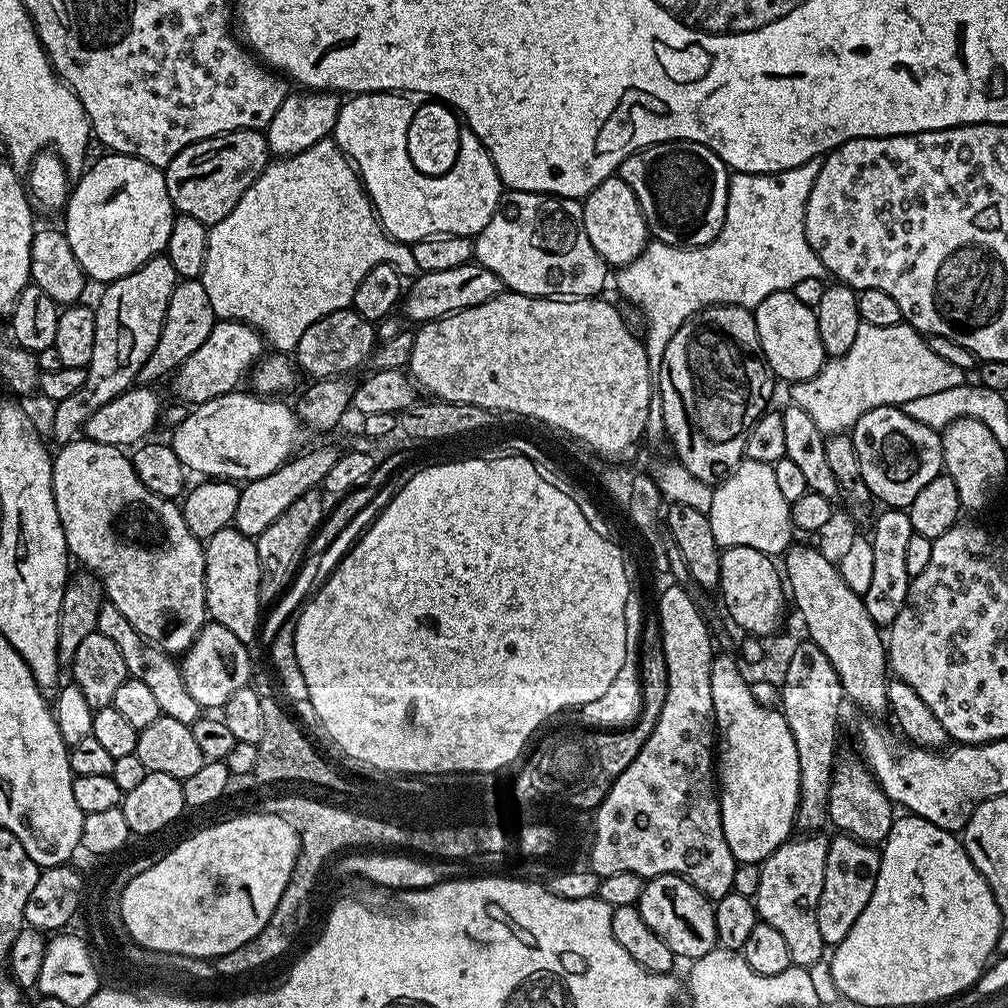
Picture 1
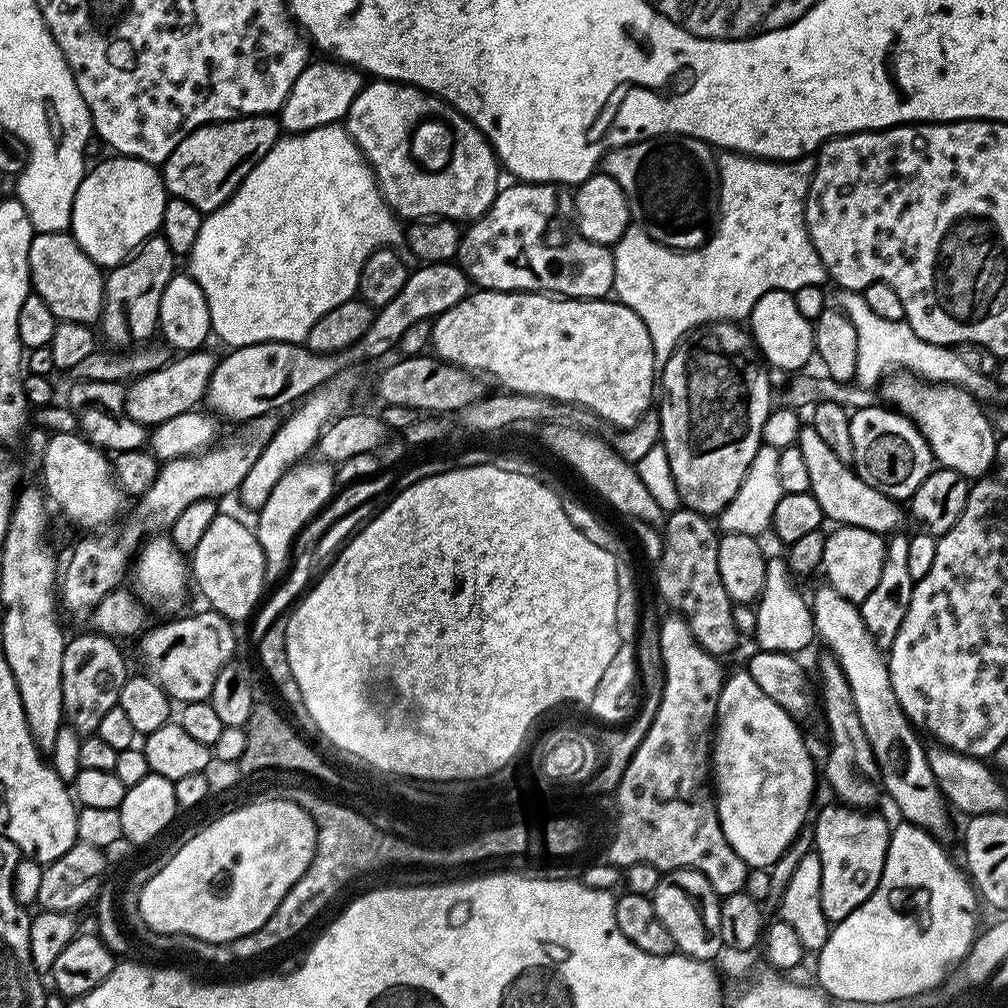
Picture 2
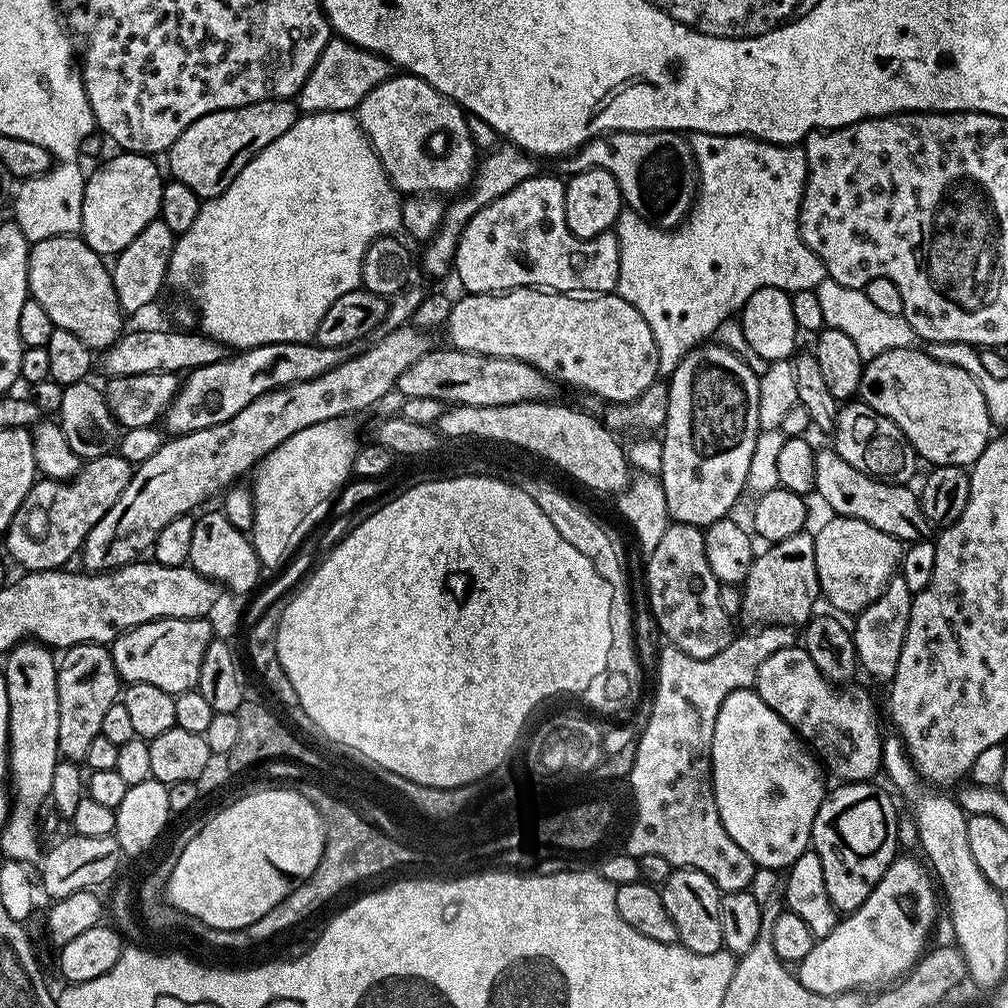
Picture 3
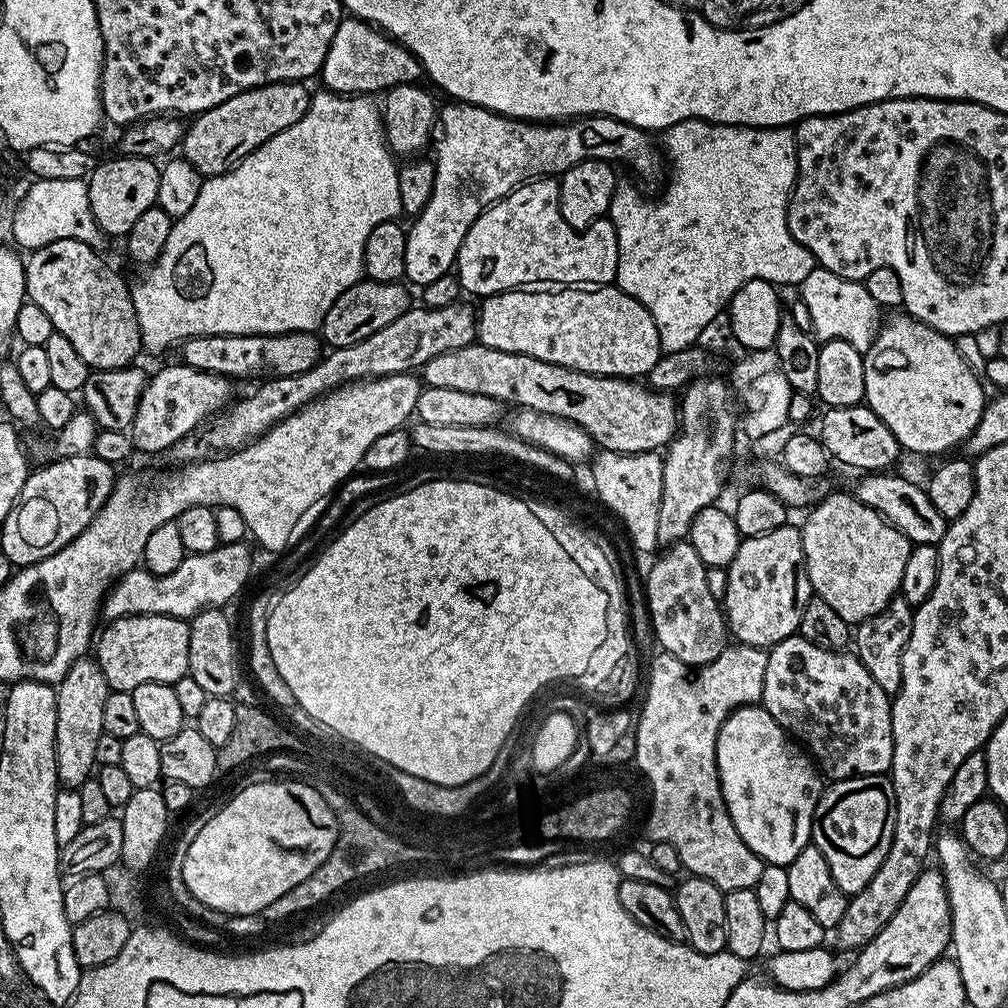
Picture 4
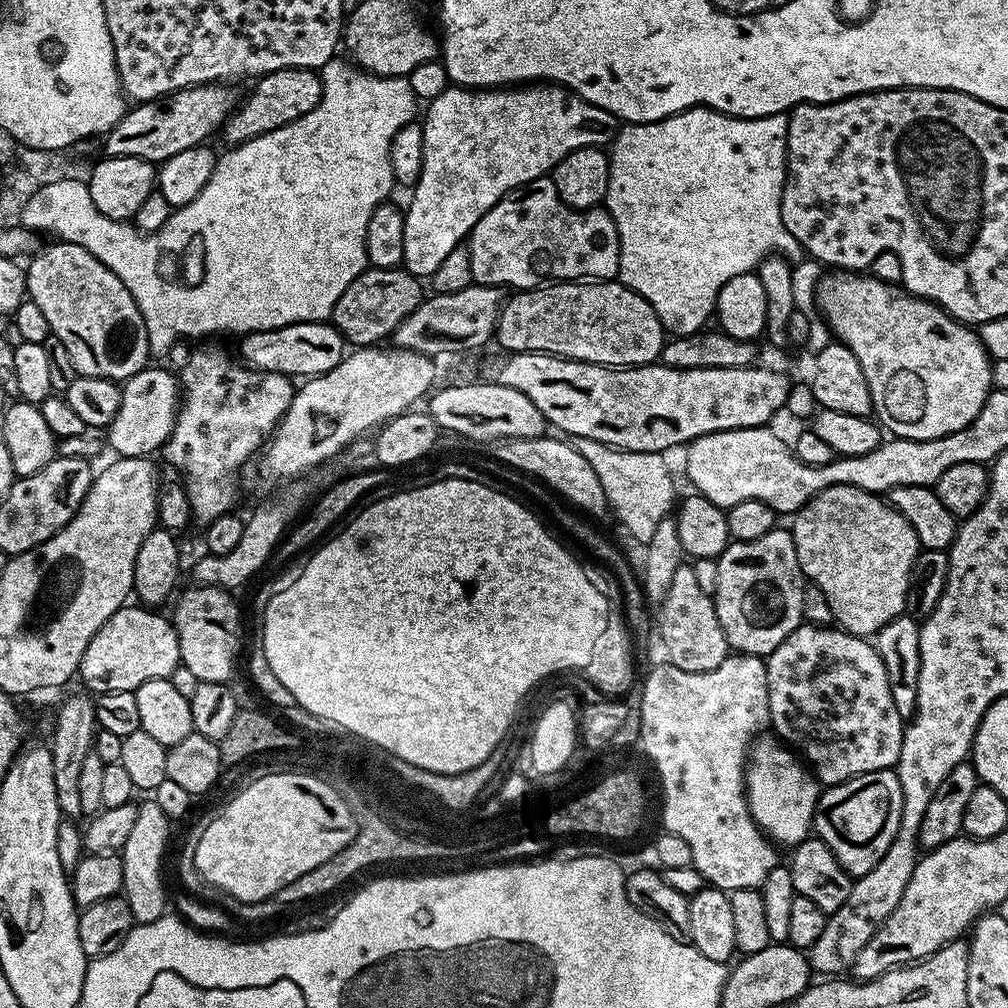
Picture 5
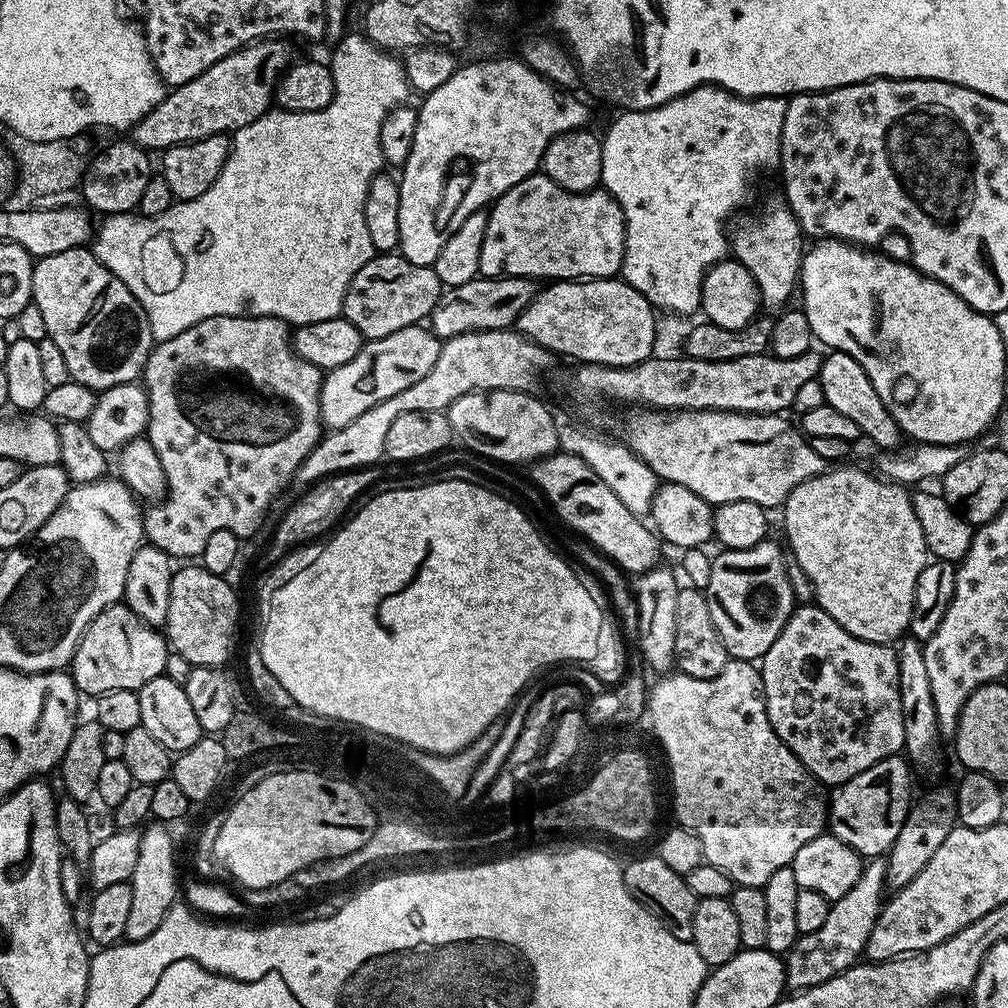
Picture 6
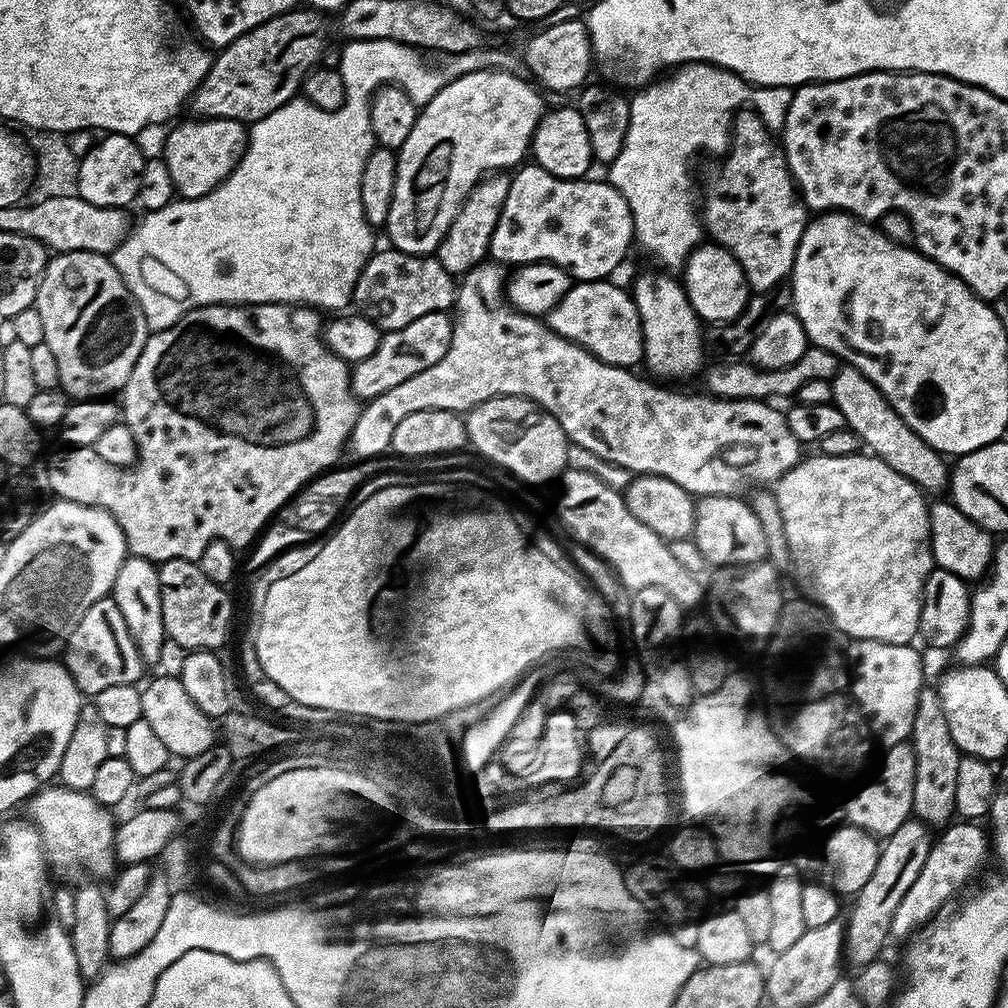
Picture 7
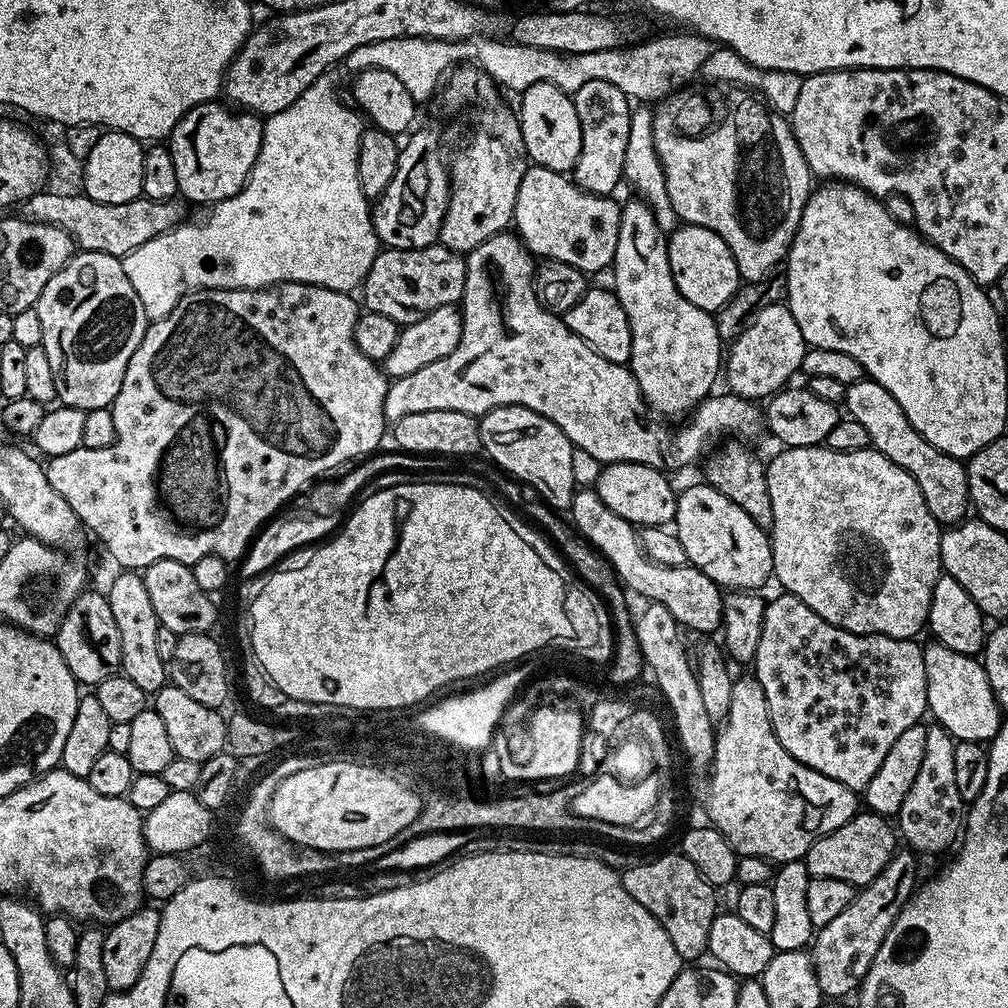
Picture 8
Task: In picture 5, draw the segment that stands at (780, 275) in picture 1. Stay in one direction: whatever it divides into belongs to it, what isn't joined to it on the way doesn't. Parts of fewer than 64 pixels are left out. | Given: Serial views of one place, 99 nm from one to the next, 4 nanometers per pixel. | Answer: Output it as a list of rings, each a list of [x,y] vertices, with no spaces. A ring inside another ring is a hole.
[[[688,108],[685,112],[679,112],[673,116],[662,118],[658,122],[646,122],[645,124],[629,124],[625,123],[623,127],[617,131],[615,140],[610,145],[608,152],[608,189],[604,195],[603,207],[612,215],[614,226],[618,230],[618,242],[620,243],[620,275],[619,283],[625,284],[630,290],[634,290],[642,298],[646,298],[646,302],[650,302],[650,306],[654,310],[654,314],[658,314],[660,324],[664,328],[665,333],[671,334],[673,337],[692,335],[701,331],[705,327],[704,324],[709,319],[713,319],[716,311],[716,299],[722,290],[722,286],[726,286],[726,282],[730,282],[730,278],[738,278],[738,274],[746,274],[747,272],[756,272],[760,263],[768,259],[773,254],[779,254],[789,261],[796,262],[801,259],[802,249],[800,244],[792,237],[790,230],[786,230],[786,226],[782,222],[782,194],[784,193],[784,184],[788,181],[788,118],[783,112],[778,114],[770,114],[762,118],[738,118],[737,116],[728,116],[725,112],[719,112],[713,108]]]

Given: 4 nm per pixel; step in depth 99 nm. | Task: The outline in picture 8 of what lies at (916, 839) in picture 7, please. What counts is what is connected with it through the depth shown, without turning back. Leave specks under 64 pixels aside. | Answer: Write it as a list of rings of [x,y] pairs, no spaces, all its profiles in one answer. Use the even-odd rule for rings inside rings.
[[[911,850],[897,851],[889,864],[874,878],[874,882],[863,885],[856,897],[826,926],[815,933],[810,945],[812,965],[818,978],[818,986],[825,997],[848,996],[857,991],[860,983],[866,978],[870,966],[876,961],[878,946],[882,946],[882,938],[894,926],[898,914],[908,904],[908,899],[918,887],[916,880],[917,853]]]

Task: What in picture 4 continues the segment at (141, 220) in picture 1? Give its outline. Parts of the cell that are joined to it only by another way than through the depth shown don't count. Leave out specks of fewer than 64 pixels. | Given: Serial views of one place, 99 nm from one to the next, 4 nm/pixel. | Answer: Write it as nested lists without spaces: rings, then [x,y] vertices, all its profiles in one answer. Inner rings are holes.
[[[117,155],[117,160],[97,163],[92,175],[86,180],[89,190],[90,210],[95,227],[105,237],[127,237],[130,226],[146,210],[156,204],[160,168],[157,161],[143,156]]]

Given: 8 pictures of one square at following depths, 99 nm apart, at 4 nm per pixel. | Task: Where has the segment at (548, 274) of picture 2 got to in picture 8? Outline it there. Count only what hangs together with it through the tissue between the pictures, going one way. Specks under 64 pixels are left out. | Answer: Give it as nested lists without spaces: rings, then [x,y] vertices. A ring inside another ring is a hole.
[[[530,166],[522,178],[522,186],[518,186],[518,198],[512,211],[514,232],[533,257],[566,262],[566,266],[574,266],[585,274],[600,272],[603,268],[605,271],[611,265],[618,246],[621,205],[614,201],[612,196],[584,192],[576,185],[575,179],[563,172]]]

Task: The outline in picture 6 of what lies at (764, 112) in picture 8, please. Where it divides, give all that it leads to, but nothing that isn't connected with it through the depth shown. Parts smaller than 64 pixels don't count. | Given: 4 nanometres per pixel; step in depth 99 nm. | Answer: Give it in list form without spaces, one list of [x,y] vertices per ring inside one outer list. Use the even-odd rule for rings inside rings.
[[[772,200],[753,212],[745,211],[737,215],[730,228],[731,255],[742,266],[746,266],[746,270],[754,278],[765,309],[783,309],[783,304],[791,298],[792,292],[794,296],[800,282],[800,264],[806,251],[806,237],[800,231],[794,214],[787,203],[777,200]]]

